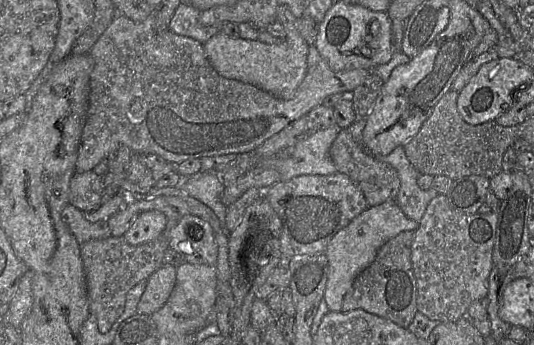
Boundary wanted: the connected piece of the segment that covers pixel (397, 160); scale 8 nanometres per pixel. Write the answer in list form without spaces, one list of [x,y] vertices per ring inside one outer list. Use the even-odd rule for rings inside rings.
[[[402,145],[388,155],[375,157],[395,168],[400,179],[395,201],[409,219],[420,223],[429,202],[439,193],[433,189],[422,190],[418,186],[420,173],[408,160]]]

